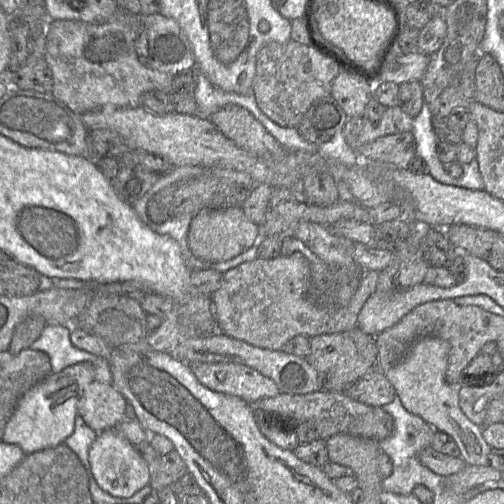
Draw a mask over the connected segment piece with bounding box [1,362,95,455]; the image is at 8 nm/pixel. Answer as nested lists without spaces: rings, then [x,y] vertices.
[[[89,362],[74,364],[58,373],[51,373],[19,400],[1,441],[19,446],[26,455],[63,444],[73,433],[78,402],[86,387],[95,381],[94,374],[93,365]]]

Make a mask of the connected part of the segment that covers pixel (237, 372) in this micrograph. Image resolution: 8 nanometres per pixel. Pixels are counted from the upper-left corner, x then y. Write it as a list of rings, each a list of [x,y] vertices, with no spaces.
[[[196,362],[190,364],[190,369],[210,390],[236,396],[248,403],[281,393],[273,380],[246,365]]]

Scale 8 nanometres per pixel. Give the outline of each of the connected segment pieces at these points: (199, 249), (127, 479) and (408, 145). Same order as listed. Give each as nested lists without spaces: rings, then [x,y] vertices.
[[[240,207],[203,209],[194,216],[190,224],[190,251],[194,256],[209,262],[232,259],[247,251],[259,240],[259,226],[250,221]]]
[[[116,428],[98,433],[89,449],[89,462],[97,484],[114,497],[130,497],[149,484],[149,464]]]
[[[411,131],[391,134],[362,145],[356,153],[361,161],[383,161],[397,168],[407,168],[408,162],[416,155],[416,141]]]

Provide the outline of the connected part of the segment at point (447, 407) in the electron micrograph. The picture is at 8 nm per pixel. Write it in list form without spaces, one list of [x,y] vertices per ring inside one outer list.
[[[424,337],[416,341],[404,358],[384,375],[395,389],[404,408],[425,422],[451,436],[460,450],[460,457],[469,465],[489,465],[492,447],[484,439],[482,428],[472,422],[459,406],[459,386],[448,384],[445,374],[451,346],[449,342]]]

